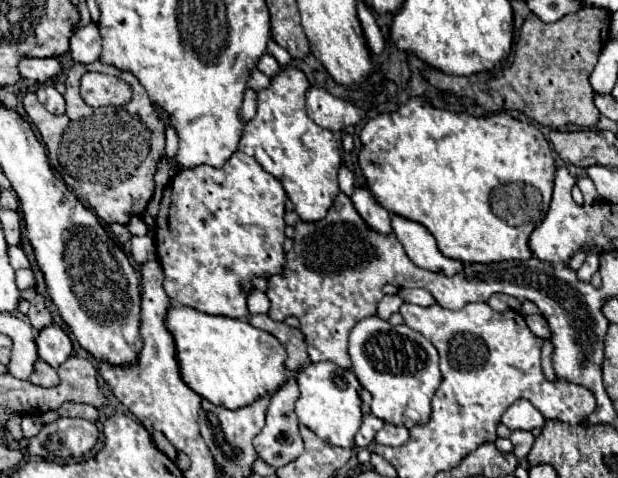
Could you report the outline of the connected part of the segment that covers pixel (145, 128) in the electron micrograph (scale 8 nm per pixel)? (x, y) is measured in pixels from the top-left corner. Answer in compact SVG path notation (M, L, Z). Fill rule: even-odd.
M96 60L86 66L74 64L70 68L66 76L64 98L66 98L66 112L62 116L46 112L34 92L28 92L22 100L26 114L38 128L48 148L50 166L62 176L66 186L70 186L80 200L90 204L90 208L104 222L126 224L130 216L142 216L148 200L154 194L154 172L158 158L164 154L164 128L166 128L146 90L132 72L106 66ZM86 72L114 74L126 80L134 92L132 102L126 106L108 106L108 108L88 106L78 92L80 78Z

